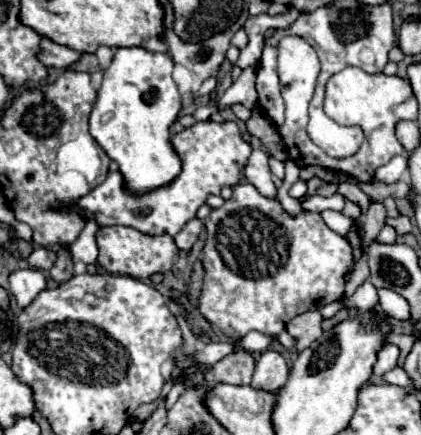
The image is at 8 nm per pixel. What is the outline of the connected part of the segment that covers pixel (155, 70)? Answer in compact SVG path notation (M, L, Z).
M118 47L114 51L114 59L110 67L104 71L102 87L98 91L98 99L90 115L92 137L106 151L106 155L118 163L118 169L124 175L126 189L134 193L148 193L152 189L158 189L170 183L182 169L182 163L170 145L170 131L168 131L182 107L178 87L172 79L172 69L174 69L174 61L166 53L146 51L142 47Z

